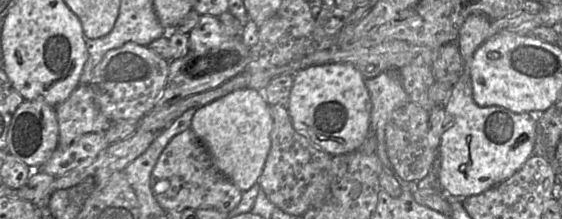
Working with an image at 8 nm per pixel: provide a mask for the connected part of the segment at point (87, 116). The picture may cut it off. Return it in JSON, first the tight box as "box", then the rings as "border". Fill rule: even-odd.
{"box":[56,84,112,146],"border":[[[79,84],[70,96],[56,106],[59,126],[59,146],[68,146],[86,133],[105,132],[112,121],[100,110],[89,84]]]}

